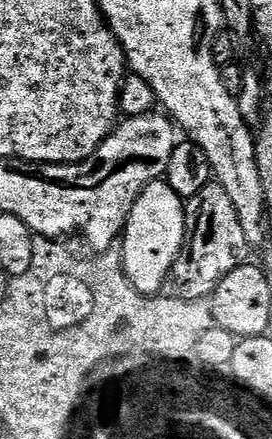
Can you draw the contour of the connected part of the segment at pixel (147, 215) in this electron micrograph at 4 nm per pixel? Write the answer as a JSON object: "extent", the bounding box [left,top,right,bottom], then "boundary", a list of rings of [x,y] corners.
{"extent":[122,178,185,296],"boundary":[[[161,178],[150,182],[143,190],[139,198],[134,202],[130,210],[128,225],[122,233],[122,245],[124,244],[124,264],[122,272],[127,277],[128,283],[141,292],[142,295],[154,296],[161,291],[164,283],[169,283],[172,267],[178,258],[178,254],[184,245],[184,209],[185,201],[169,186],[167,179]]]}

